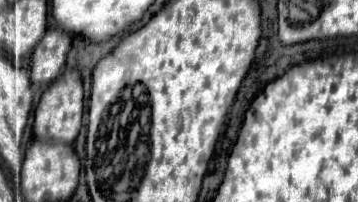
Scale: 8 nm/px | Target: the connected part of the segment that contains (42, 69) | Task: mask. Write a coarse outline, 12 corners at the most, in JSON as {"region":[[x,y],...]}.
{"region":[[49,29],[33,49],[31,81],[47,87],[63,71],[71,35]]}

